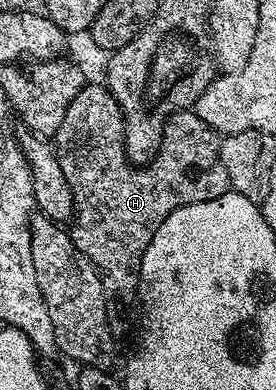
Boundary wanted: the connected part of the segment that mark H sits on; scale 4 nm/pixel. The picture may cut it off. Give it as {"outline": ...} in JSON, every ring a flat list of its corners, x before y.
{"outline":[[87,82,69,103,65,118,55,131,53,145,75,203,75,225,71,224,69,228,71,241,99,271,106,295,112,301,127,300,130,296,132,299,136,295,143,255,153,234,159,229,159,223,166,216,186,204,221,198,221,194,229,191,231,183,229,174,225,174,225,166,221,166,220,143,220,133,214,132,208,124,201,122,194,110,174,112,163,126,163,137,155,159,146,166,132,166,123,150,123,111,106,87,102,83]]}

